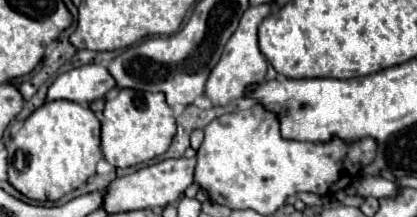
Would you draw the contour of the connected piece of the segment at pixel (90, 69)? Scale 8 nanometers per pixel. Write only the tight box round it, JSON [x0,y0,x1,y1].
[46,65,116,103]

